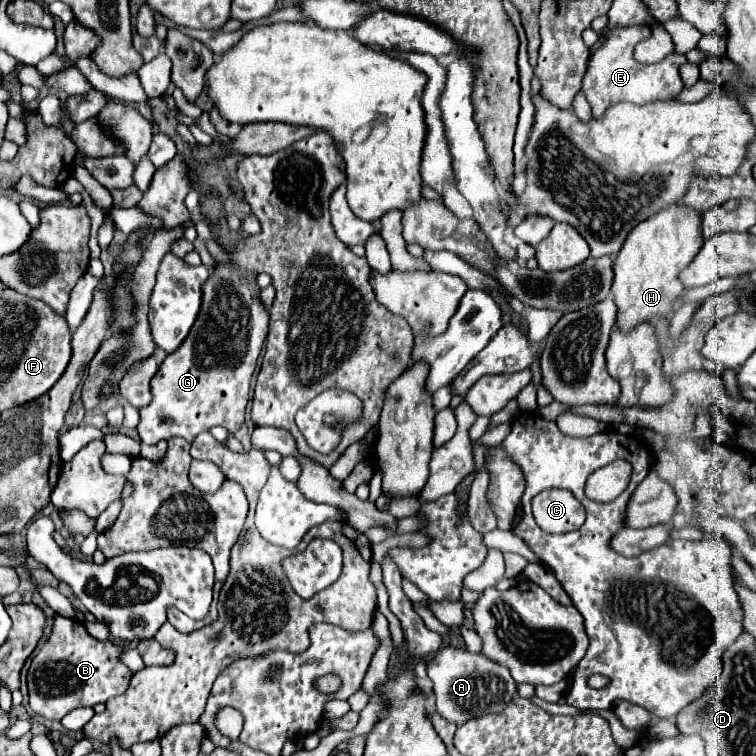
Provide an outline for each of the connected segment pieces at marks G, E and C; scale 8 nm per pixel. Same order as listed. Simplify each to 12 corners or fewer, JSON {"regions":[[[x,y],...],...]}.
{"regions":[[[216,261],[162,361],[142,443],[244,423],[268,307]],[[648,25],[612,31],[594,51],[582,93],[599,119],[608,105],[673,100],[686,55],[642,65]],[[568,489],[532,501],[546,533],[580,529],[586,511]]]}

